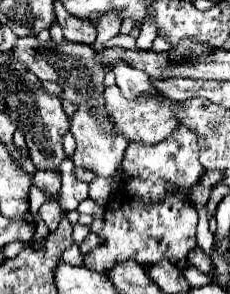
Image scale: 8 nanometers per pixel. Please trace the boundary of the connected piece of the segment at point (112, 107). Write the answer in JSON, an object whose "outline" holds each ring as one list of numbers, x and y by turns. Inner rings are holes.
{"outline":[[117,86,105,88,105,112,107,112,107,118,115,124,119,134,123,134,129,142,141,142,141,144,161,142,179,124,173,112,173,104,167,102,167,98,157,96,157,98,143,98,143,102,135,102,135,100,129,102,121,96]]}

